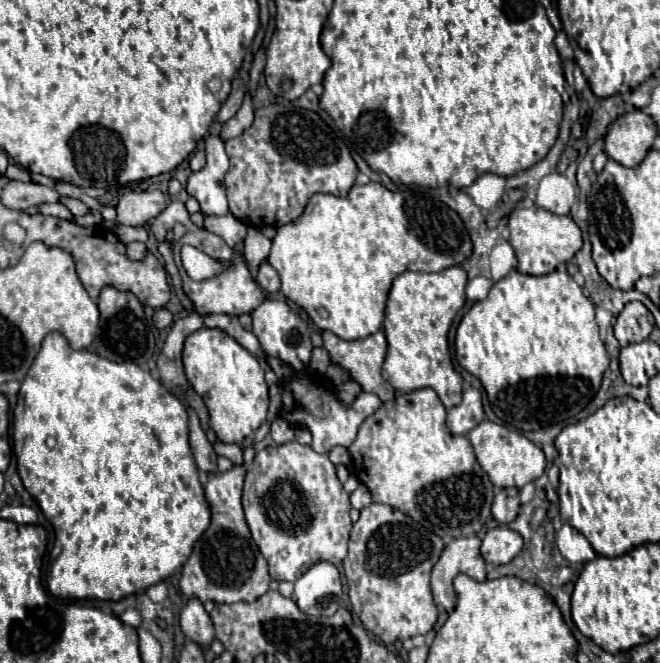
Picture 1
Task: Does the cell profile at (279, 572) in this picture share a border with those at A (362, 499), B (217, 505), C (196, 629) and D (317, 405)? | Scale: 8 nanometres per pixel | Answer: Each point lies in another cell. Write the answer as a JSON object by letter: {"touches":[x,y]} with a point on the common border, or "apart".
{"A":{"touches":[349,500]},"B":{"touches":[249,528]},"C":"apart","D":{"touches":[316,451]}}

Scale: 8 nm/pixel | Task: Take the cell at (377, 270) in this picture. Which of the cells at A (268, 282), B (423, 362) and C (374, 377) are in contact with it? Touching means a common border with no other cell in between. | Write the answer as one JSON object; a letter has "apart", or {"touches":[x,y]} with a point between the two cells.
{"A":{"touches":[275,271]},"B":{"touches":[406,271]},"C":{"touches":[352,339]}}

